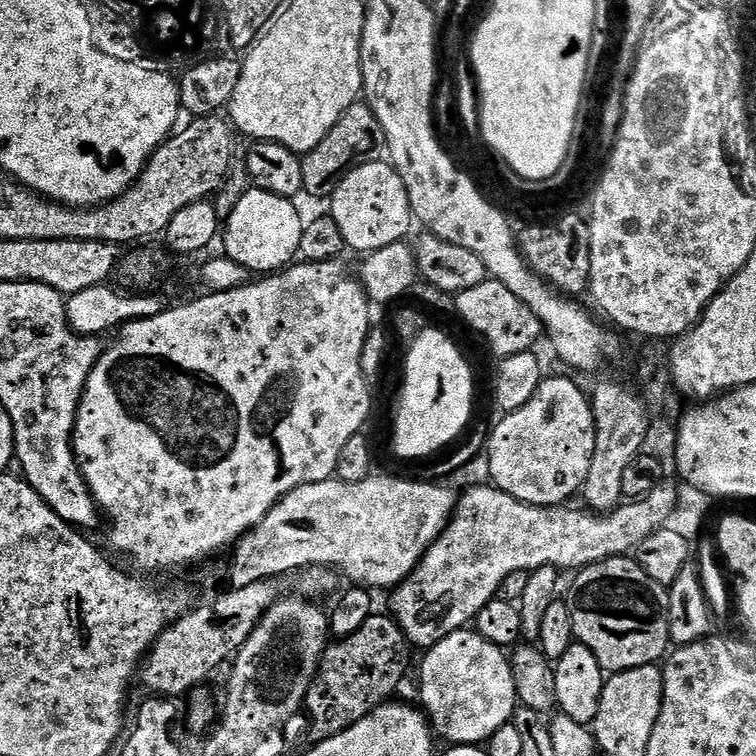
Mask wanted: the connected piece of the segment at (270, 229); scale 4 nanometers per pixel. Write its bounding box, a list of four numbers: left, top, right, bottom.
[223,190,305,274]

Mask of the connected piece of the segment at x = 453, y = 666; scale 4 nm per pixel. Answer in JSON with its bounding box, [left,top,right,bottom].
[419,630,518,746]

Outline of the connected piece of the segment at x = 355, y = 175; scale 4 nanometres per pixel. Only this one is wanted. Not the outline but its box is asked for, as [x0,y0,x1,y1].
[330,162,414,254]

